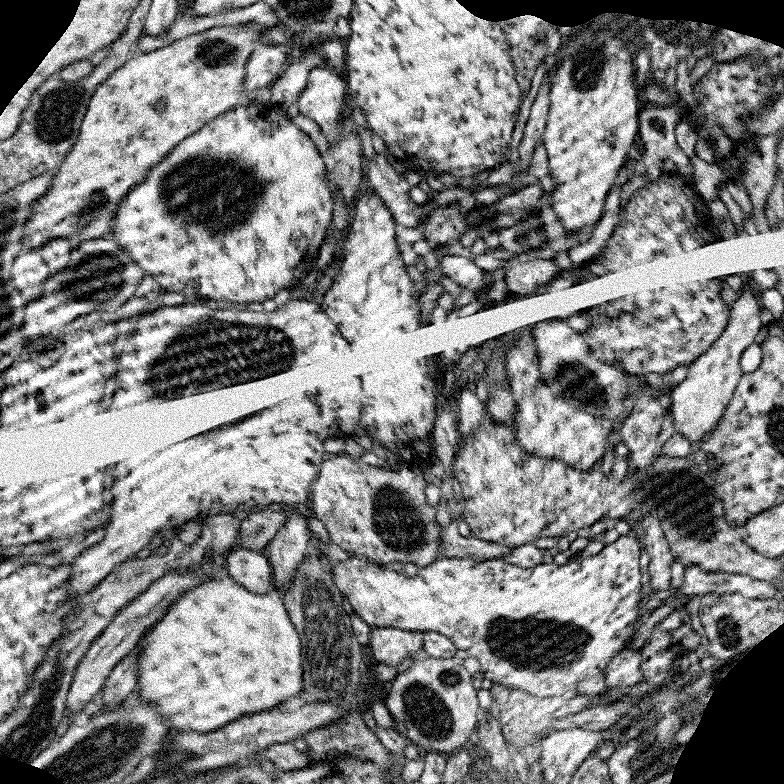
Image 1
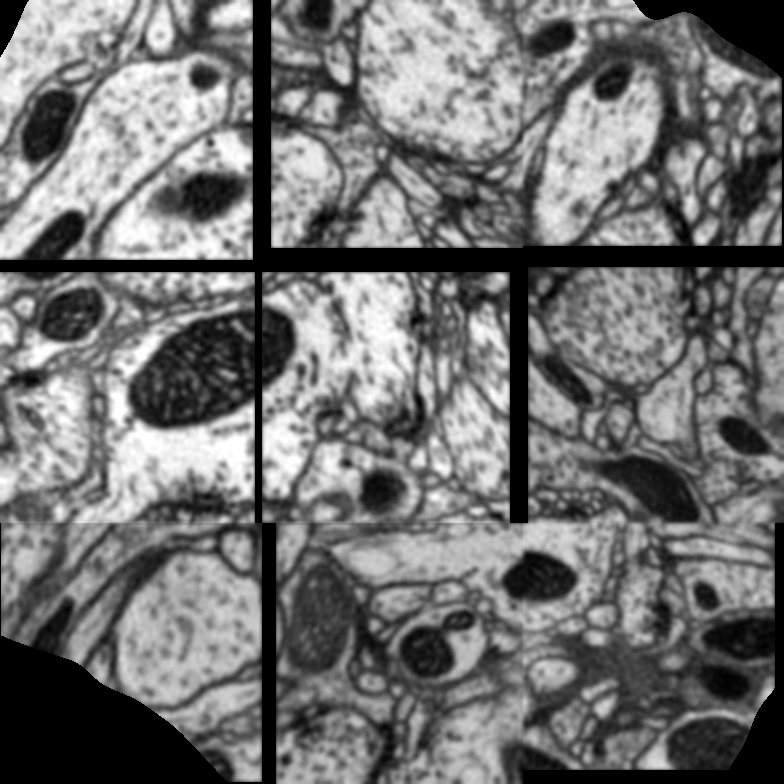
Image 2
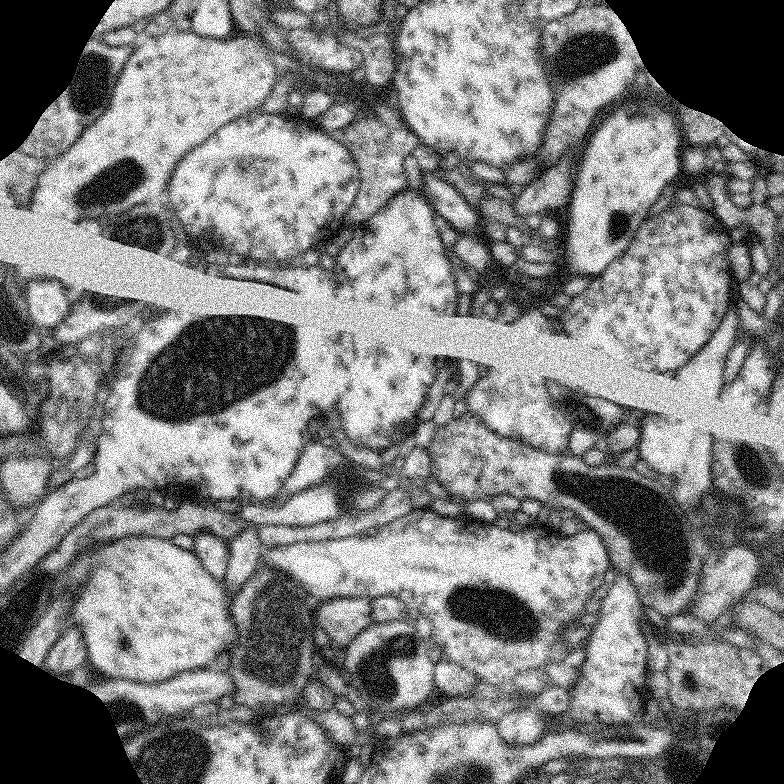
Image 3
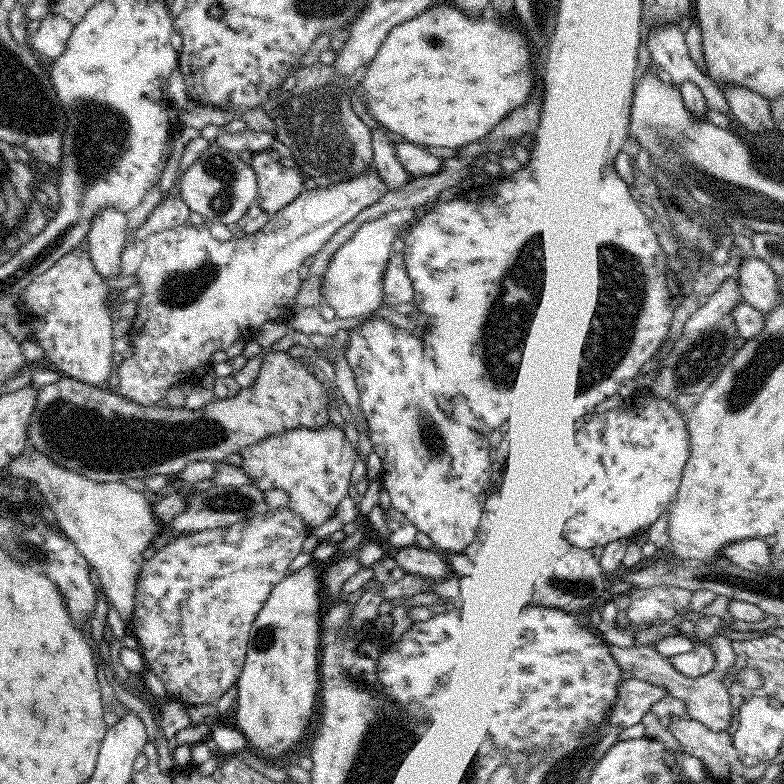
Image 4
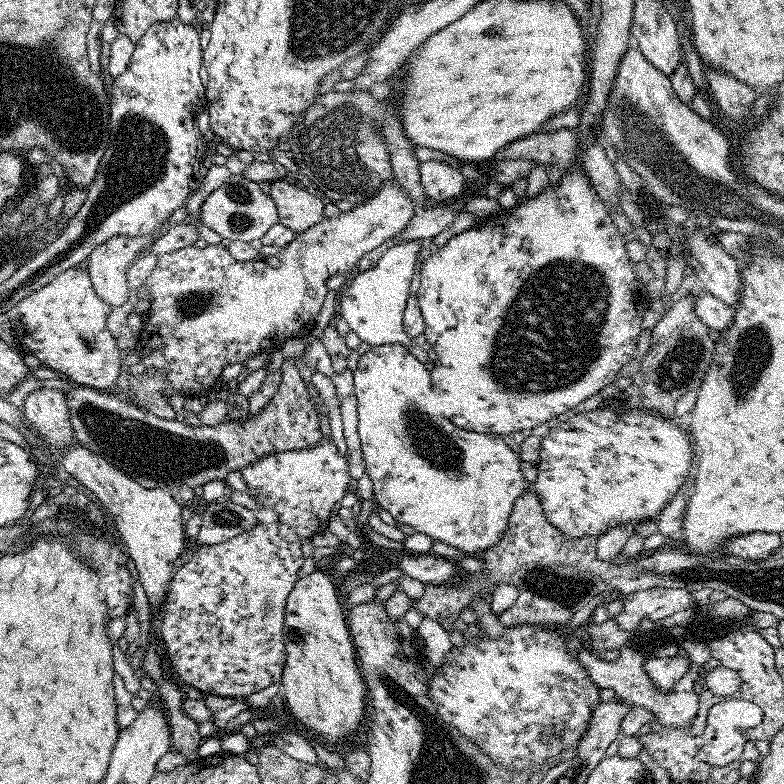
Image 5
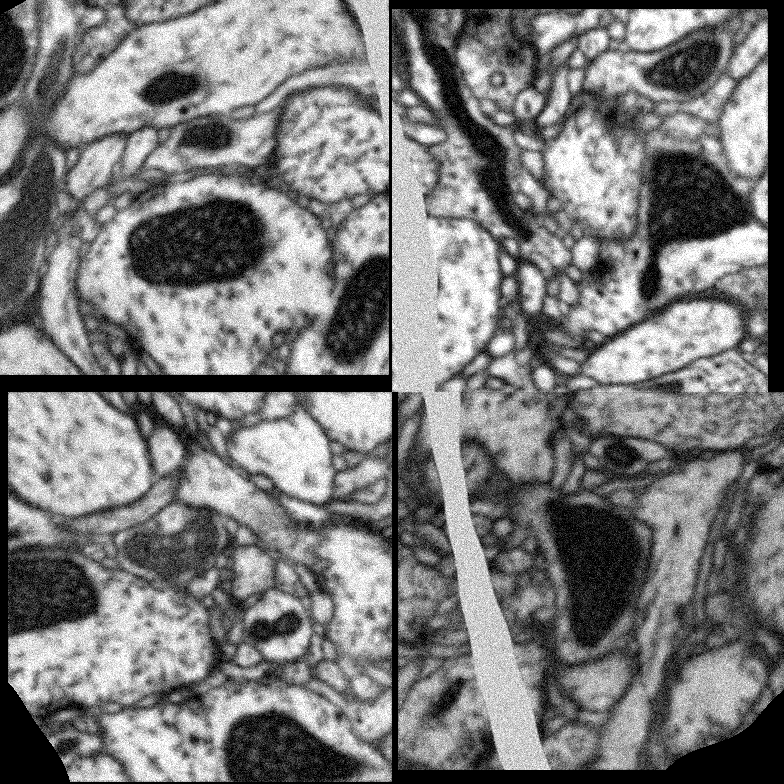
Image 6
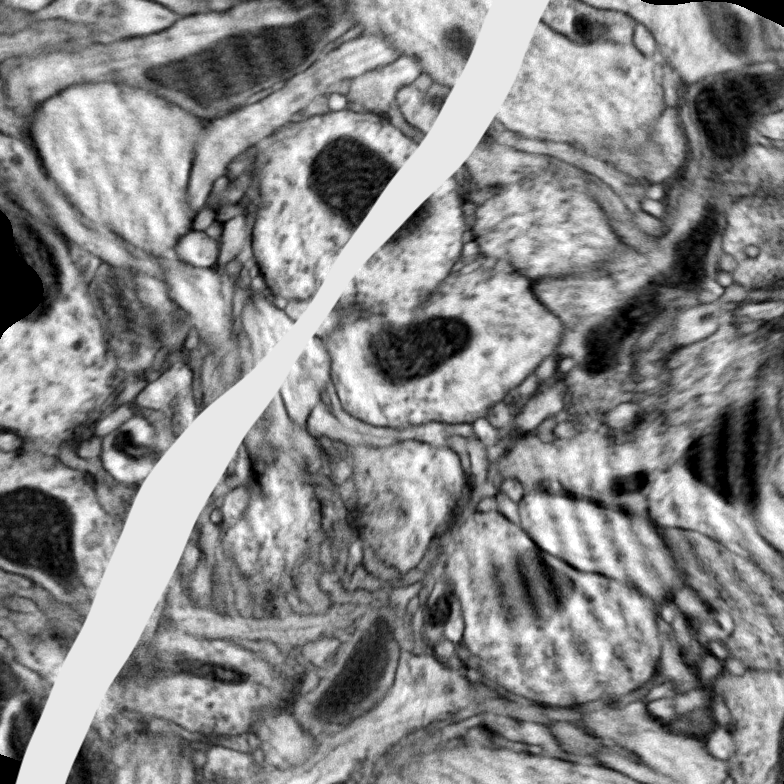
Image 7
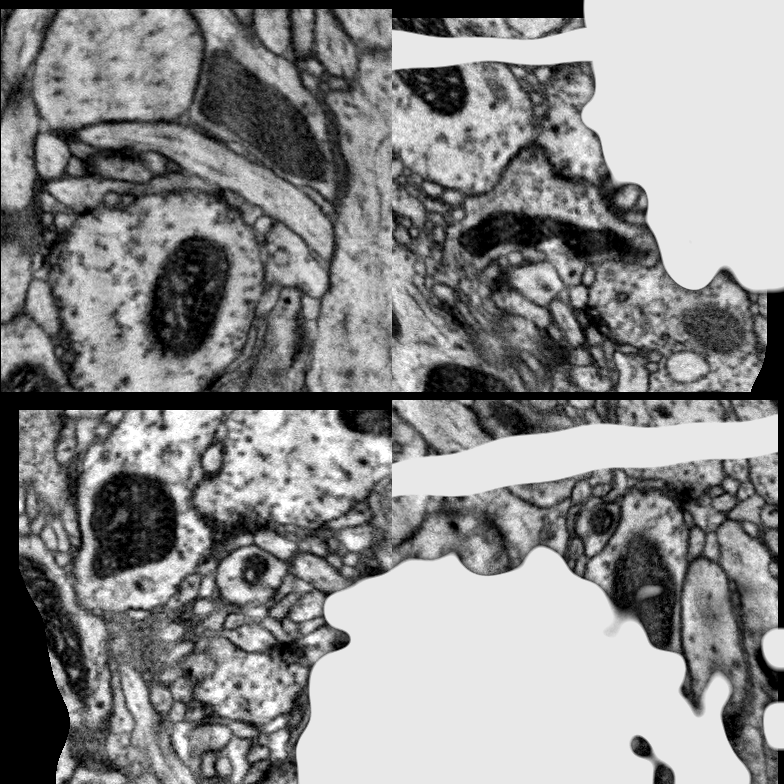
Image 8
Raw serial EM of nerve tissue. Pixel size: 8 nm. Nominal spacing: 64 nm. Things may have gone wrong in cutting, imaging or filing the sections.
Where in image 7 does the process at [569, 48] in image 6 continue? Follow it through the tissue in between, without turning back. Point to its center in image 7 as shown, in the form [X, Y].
[768, 310]

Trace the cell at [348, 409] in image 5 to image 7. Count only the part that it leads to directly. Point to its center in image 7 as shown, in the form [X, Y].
[436, 434]

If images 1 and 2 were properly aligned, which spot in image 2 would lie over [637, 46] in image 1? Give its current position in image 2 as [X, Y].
[683, 54]

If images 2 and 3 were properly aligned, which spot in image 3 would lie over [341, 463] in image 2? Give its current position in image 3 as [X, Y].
[323, 466]

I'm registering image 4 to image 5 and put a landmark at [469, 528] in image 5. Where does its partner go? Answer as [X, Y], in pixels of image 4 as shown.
[450, 526]

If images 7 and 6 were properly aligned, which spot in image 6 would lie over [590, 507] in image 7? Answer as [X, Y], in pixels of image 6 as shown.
[639, 329]

